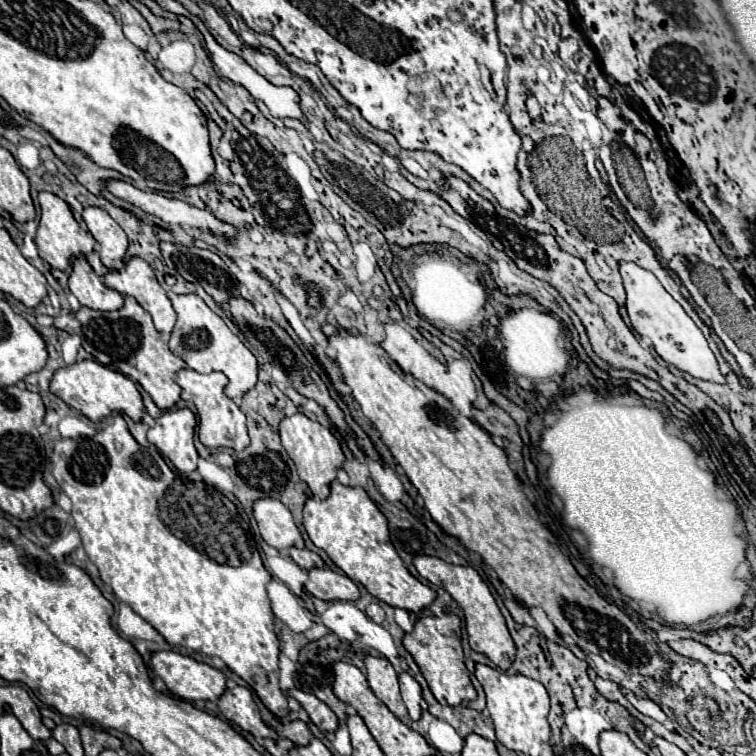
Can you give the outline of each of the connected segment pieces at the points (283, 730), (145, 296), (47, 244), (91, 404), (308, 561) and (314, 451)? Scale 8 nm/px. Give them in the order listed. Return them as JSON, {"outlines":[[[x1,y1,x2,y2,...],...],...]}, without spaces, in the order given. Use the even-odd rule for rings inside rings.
{"outlines":[[[296,720,296,722,290,722,286,726,280,726,278,734,286,736,288,740,292,740,296,746,306,746,306,742,310,742,310,736,312,736,308,726,302,720]],[[130,258,122,270,112,270,104,276,104,284,120,294,130,294,136,302,150,312,154,326,162,334,170,334,176,324,176,312,158,284,154,270,142,258]],[[40,192,38,194,38,200,40,210,42,210,38,224,38,232,36,232,36,238,34,238,34,242,38,246,38,254,52,268,66,270,70,266,70,258,72,256,78,256,78,254,88,254,94,248,96,240,94,240,94,236,88,230,82,230,80,228,80,224,74,220,68,204,62,198,58,198,52,192]],[[82,360,82,362,56,370,50,380,50,392,62,398,70,408,78,410,92,422,102,420,110,412,120,412,120,414,130,416,134,422,140,422,142,414,146,412,136,384,122,372,110,370,108,366,102,366,96,360]],[[290,548,290,558,304,570,310,570,310,568,324,568,324,562,322,558,316,554,316,552,310,552,310,550,298,550,298,548]],[[302,412,288,416,280,422,280,438,282,446,288,452,288,456,294,460,298,468,298,476,308,484,314,496,326,498,330,494,330,482,336,478,336,470,344,464,344,454,340,450,340,444,336,436,324,428,322,424,306,418]]]}

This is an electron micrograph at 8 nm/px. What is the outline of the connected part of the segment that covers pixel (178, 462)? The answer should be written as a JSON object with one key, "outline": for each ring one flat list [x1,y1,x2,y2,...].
{"outline":[[174,408,162,412,156,424,148,430,148,442,152,442,180,474,196,470,198,452,194,448,196,416,188,408]]}

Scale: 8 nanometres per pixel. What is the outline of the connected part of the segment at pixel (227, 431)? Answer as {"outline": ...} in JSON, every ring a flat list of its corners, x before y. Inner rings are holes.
{"outline":[[182,368,176,378,181,390,181,399,192,400,198,410,198,438,206,448,232,448,232,450,244,450,250,444,248,430,246,430,246,416,242,410,224,394,226,376,218,372,200,374,190,368]]}

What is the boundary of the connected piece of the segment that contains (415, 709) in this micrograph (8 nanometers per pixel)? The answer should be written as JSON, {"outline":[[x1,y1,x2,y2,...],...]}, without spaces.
{"outline":[[400,674,400,692,402,692,402,698,404,698,404,704,408,708,410,718,418,720,422,714,422,708,420,708,422,688,420,688,420,684,408,674]]}

